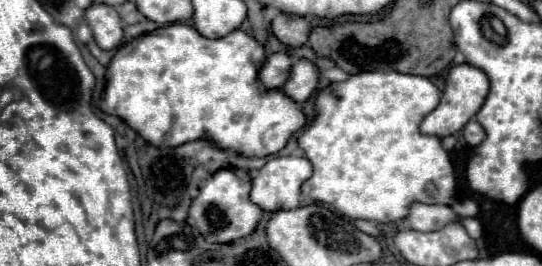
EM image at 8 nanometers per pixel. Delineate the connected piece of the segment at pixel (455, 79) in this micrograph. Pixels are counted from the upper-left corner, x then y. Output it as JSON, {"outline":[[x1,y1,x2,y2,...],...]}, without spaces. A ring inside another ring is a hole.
{"outline":[[467,62,453,66,447,74,447,80,445,80,443,98,441,98,439,106,431,114,427,114,425,120,421,122,421,132,423,134,437,134,441,138,461,132,461,128,479,112,487,94,489,94,489,78,481,68,471,66]]}

